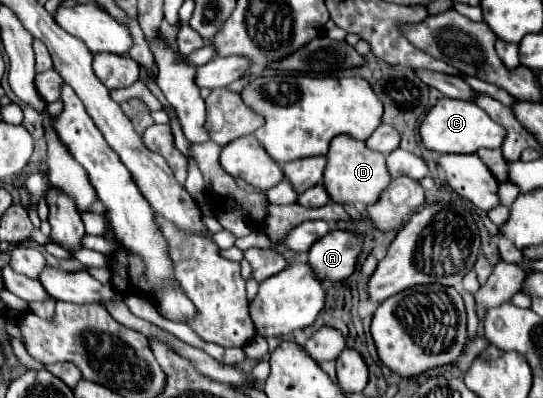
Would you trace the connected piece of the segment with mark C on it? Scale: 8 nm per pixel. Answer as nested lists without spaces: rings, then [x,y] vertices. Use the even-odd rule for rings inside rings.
[[[440,98],[420,124],[422,144],[428,150],[440,154],[470,154],[478,148],[500,148],[504,134],[504,128],[496,124],[490,116],[486,116],[486,112],[482,112],[482,108],[478,108],[476,104],[450,98]]]

